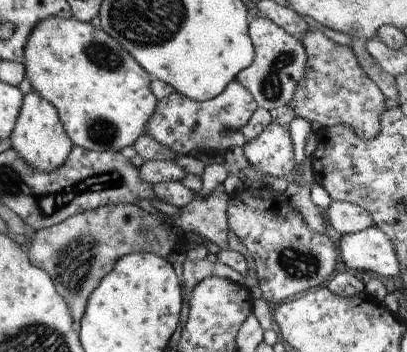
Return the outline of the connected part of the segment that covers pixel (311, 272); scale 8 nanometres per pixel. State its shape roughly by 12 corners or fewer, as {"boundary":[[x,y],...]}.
{"boundary":[[281,194],[231,195],[263,300],[320,287],[339,247]]}

